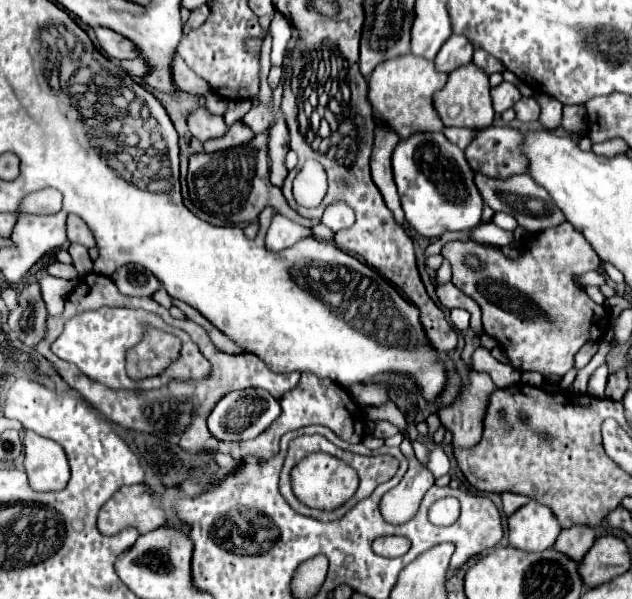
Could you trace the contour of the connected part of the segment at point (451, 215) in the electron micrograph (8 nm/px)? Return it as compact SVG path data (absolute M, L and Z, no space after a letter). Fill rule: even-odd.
M426 131L426 133L414 133L408 139L400 139L400 143L392 153L392 169L406 219L420 235L438 237L444 231L470 231L480 223L484 201L474 185L474 171L470 169L464 151L458 149L454 143L446 141L444 133Z

